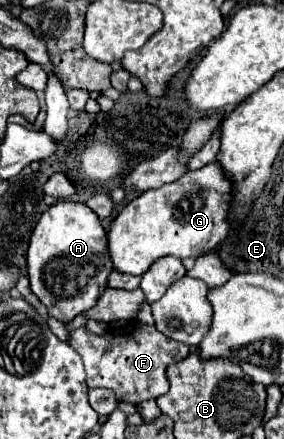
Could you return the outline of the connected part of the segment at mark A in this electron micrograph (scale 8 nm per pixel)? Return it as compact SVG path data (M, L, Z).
M59 200L41 214L29 240L27 276L31 292L47 306L49 316L67 324L77 314L87 312L105 292L111 270L107 234L91 208L81 202Z

